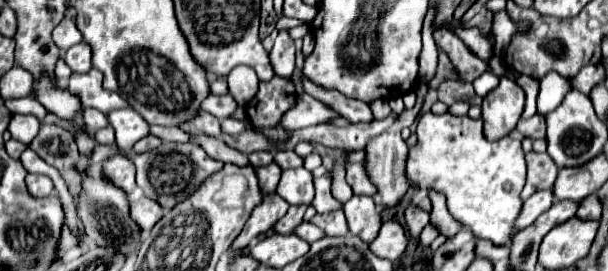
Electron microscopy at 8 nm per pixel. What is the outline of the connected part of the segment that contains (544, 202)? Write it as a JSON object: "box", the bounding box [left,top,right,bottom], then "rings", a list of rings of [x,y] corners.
{"box":[515,189,555,231],"rings":[[[551,189],[533,193],[533,195],[523,203],[521,215],[519,215],[517,221],[515,221],[515,229],[521,231],[521,229],[529,227],[529,225],[531,225],[541,213],[545,213],[553,203],[555,203],[555,201],[553,201],[553,193],[551,193]]]}

